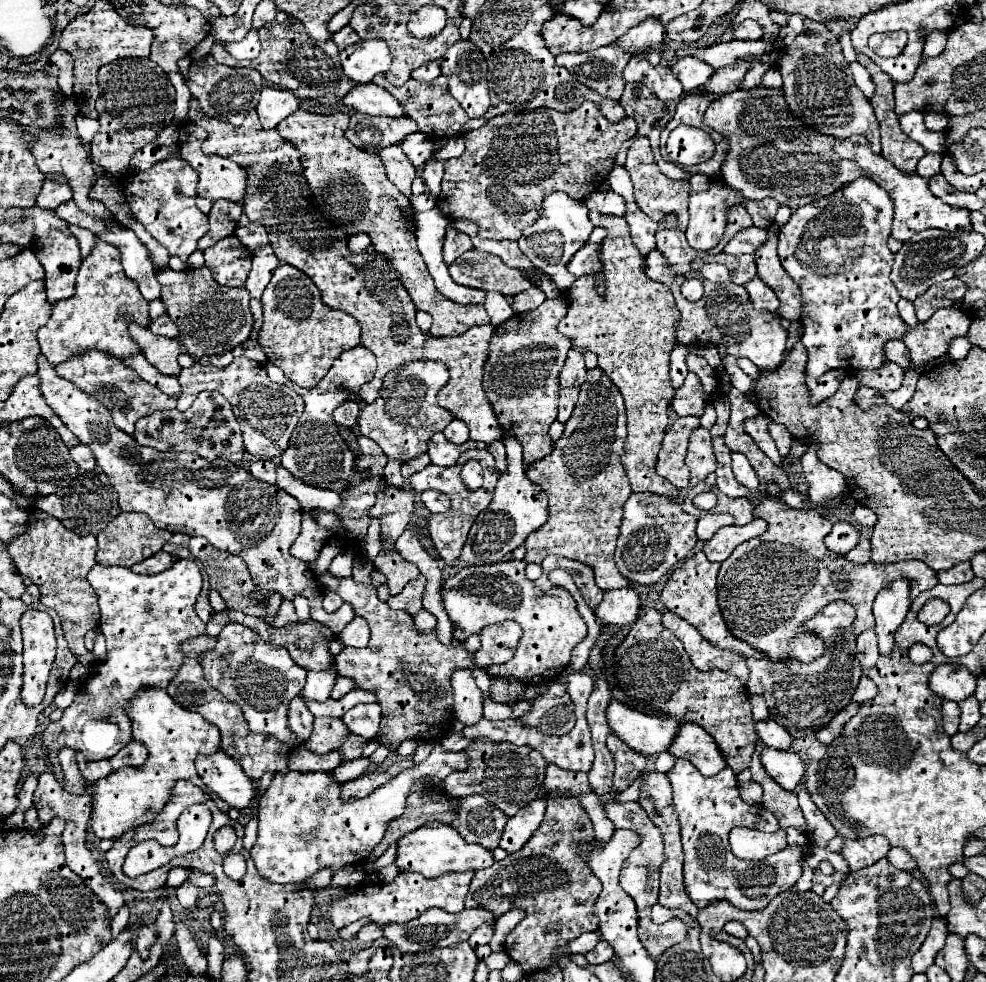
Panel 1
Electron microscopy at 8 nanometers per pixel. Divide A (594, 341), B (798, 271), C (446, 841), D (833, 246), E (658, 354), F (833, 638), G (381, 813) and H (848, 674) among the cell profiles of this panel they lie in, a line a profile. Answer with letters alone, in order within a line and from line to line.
A E
B D
C
F H
G

